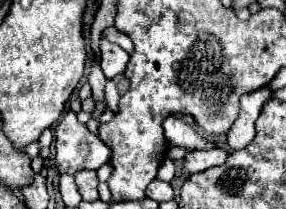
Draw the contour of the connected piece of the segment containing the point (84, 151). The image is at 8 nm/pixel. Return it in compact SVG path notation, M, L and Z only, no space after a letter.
M68 112L56 126L56 168L60 174L76 174L78 170L98 170L110 160L110 148Z

